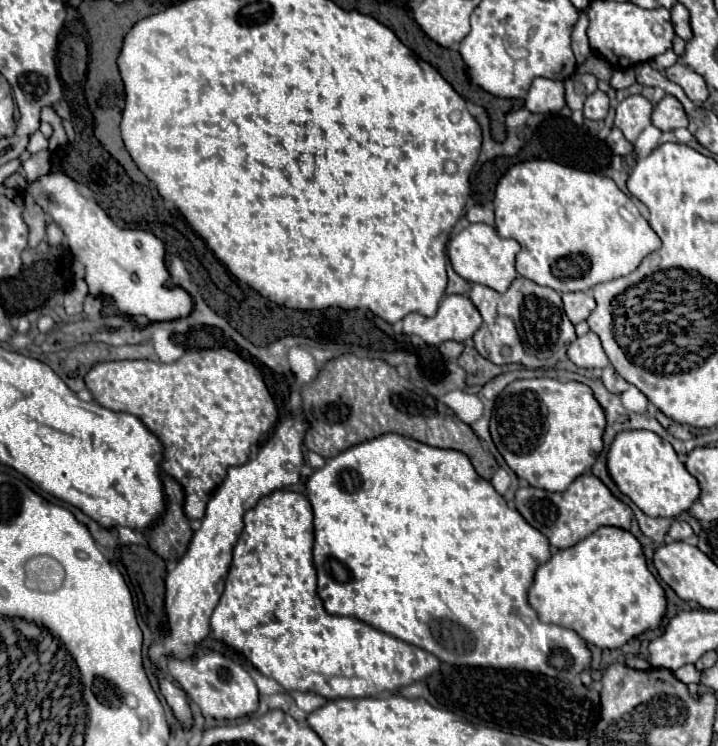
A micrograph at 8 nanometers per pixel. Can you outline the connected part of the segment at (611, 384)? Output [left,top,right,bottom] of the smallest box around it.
[601,365,629,395]

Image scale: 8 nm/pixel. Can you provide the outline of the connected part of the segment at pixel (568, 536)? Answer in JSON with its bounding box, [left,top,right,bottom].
[515,473,631,549]

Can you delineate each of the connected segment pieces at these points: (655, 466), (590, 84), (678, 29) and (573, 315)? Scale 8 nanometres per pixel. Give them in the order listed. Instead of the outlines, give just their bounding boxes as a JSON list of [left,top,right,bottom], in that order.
[[607,431,699,517],[565,73,597,109],[671,3,691,39],[563,293,595,325]]

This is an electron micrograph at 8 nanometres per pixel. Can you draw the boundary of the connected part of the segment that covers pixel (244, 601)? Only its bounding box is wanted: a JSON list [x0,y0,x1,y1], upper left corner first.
[211,491,439,699]

